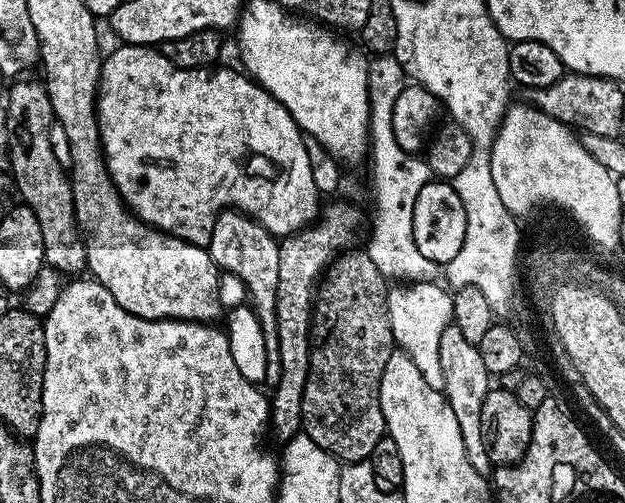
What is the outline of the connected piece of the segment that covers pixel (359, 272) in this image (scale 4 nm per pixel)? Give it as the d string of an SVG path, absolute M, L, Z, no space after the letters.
M350 249L337 256L329 265L316 292L313 305L313 328L309 334L309 372L303 389L301 431L340 461L364 463L370 458L387 433L381 408L383 369L395 350L391 321L387 309L387 279L375 267L365 249Z

